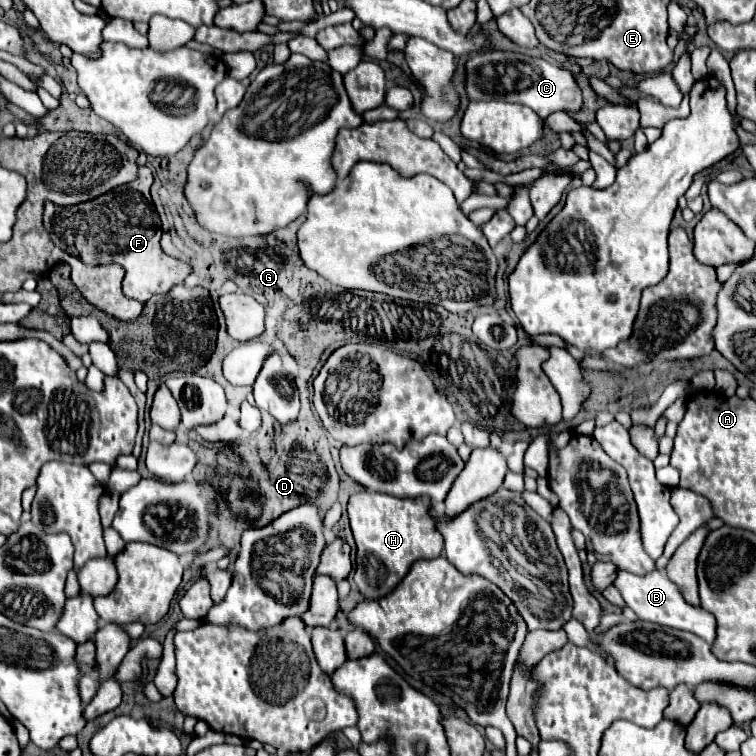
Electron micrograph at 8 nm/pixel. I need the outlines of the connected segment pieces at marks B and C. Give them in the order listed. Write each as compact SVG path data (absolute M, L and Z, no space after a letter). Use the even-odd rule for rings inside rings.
M620 569L614 585L620 589L626 605L630 609L634 609L640 619L652 621L652 623L658 623L658 625L664 625L664 627L680 629L680 631L690 631L690 633L698 635L700 639L704 639L710 645L716 641L716 617L700 605L686 603L686 599L680 595L678 587L664 573L654 571L652 575L640 577L640 575L634 575L634 573L628 573L628 571Z
M488 51L470 57L466 61L466 95L470 101L502 99L520 103L534 109L544 119L556 111L578 111L582 107L580 89L568 69L560 69L542 57L530 57L518 51Z

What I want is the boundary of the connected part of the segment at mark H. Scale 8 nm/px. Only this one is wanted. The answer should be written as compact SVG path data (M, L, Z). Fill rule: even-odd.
M362 491L358 495L352 495L348 501L348 517L350 517L350 527L356 539L356 573L354 573L354 583L360 591L360 595L366 601L380 599L388 595L408 573L410 565L418 559L432 559L442 553L442 535L436 529L434 519L428 513L430 501L428 497L416 497L416 499L400 499L394 495L384 495L384 493L372 493L372 491Z

